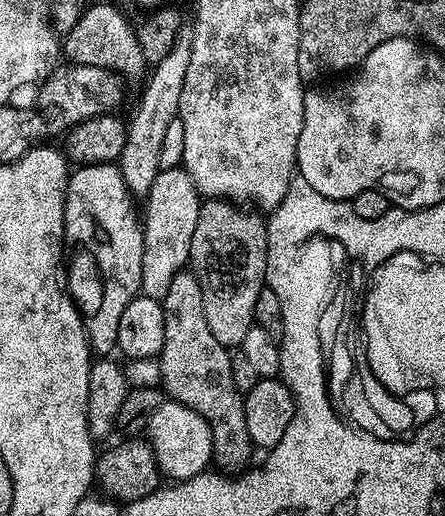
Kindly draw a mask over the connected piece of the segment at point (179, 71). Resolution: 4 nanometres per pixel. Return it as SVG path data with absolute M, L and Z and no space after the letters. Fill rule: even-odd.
M184 25L177 33L177 41L173 41L173 49L169 49L164 60L150 68L142 84L144 87L139 95L139 108L136 109L135 116L127 123L125 149L121 149L117 166L121 177L125 177L125 185L131 190L136 200L146 200L149 189L153 189L153 181L159 176L161 141L165 141L169 121L179 117L181 89L185 89L185 73L189 69L189 53L192 45L191 28Z

